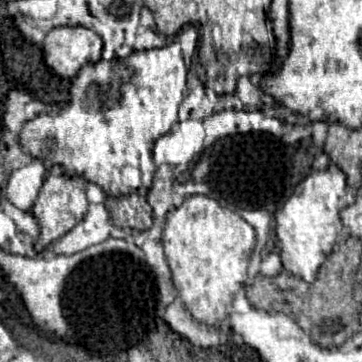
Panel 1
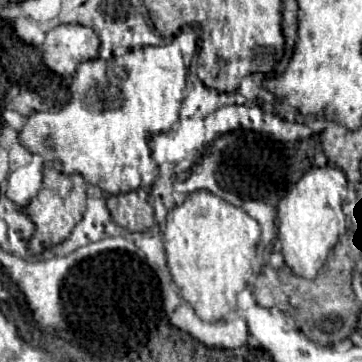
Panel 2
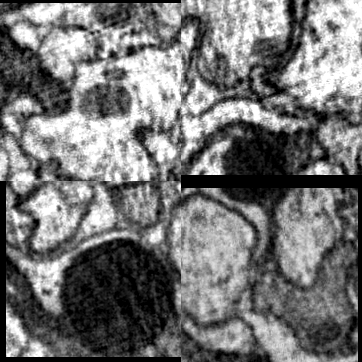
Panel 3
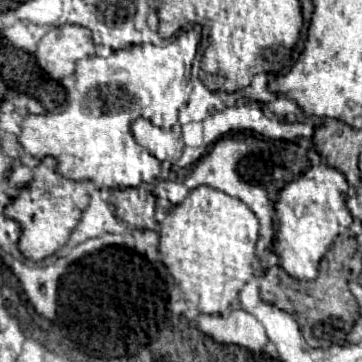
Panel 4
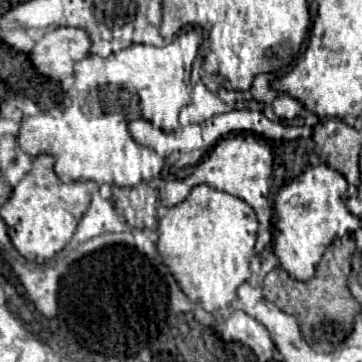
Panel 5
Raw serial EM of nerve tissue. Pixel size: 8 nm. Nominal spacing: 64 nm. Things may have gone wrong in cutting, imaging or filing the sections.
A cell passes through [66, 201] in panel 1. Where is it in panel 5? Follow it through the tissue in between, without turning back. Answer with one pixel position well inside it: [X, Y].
[43, 214]

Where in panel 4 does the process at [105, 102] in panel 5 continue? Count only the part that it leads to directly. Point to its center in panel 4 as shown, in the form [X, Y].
[92, 140]

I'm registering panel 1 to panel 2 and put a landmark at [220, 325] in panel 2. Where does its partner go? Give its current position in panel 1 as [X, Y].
[216, 326]

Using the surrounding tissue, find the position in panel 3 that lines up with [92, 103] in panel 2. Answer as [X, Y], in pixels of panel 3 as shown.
[92, 105]

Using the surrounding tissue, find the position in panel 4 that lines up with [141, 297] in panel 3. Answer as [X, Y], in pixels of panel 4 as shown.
[135, 303]

